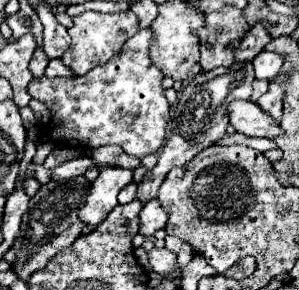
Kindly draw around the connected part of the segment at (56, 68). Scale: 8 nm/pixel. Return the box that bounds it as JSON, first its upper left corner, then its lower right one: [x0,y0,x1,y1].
[45,59,76,78]

